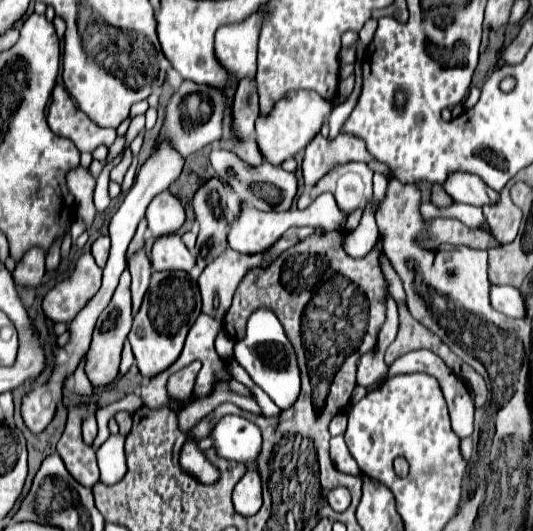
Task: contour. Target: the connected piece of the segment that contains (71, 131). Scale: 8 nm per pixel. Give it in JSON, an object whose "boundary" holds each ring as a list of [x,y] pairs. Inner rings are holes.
{"boundary":[[[58,83],[52,91],[52,103],[48,107],[48,125],[56,135],[72,139],[80,151],[92,153],[98,145],[112,145],[116,139],[114,129],[102,129],[94,125],[86,113],[82,113],[68,91]]]}

